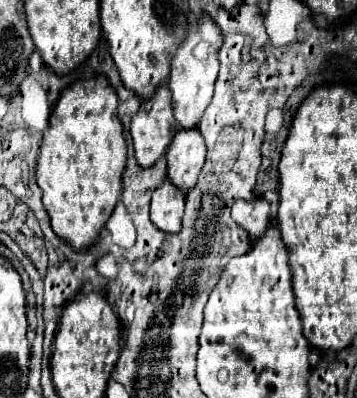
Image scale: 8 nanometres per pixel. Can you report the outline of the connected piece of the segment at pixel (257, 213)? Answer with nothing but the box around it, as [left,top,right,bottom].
[231,198,271,240]

